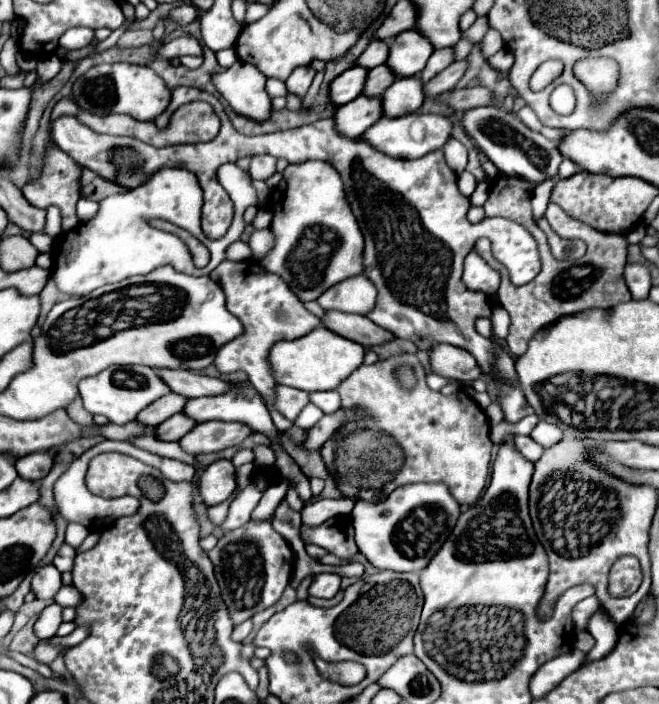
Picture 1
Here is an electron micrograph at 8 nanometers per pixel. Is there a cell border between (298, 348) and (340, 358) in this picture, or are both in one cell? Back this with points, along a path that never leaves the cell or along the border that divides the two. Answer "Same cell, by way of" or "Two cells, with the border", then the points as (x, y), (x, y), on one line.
Same cell, by way of (319, 351)

